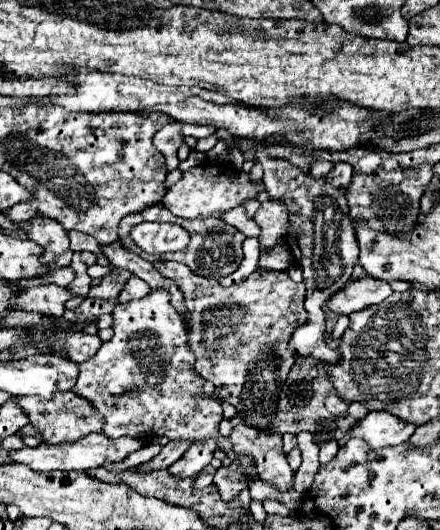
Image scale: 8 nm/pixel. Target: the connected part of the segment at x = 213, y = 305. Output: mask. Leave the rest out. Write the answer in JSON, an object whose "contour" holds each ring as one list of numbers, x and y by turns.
{"contour":[[154,262,154,268,174,280,184,294,184,308,190,314,186,320,188,344,196,356,198,374,214,384,220,398,236,406,238,420,268,430,280,386,296,362,288,340,308,320,304,284,292,282,286,272,260,268,244,282,224,288,214,278,196,276,180,262]]}

